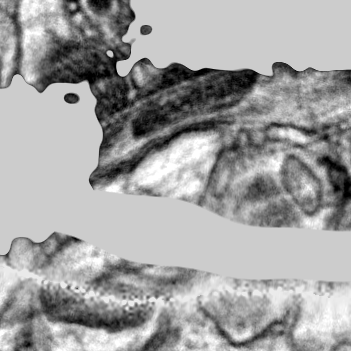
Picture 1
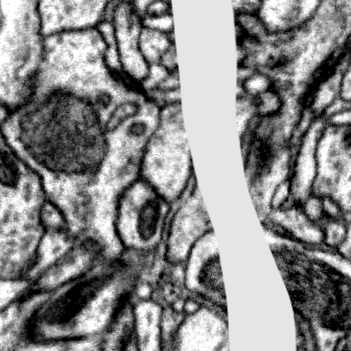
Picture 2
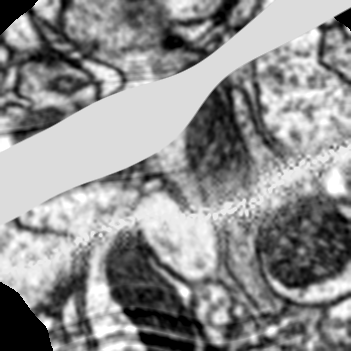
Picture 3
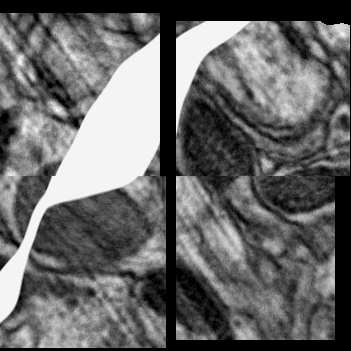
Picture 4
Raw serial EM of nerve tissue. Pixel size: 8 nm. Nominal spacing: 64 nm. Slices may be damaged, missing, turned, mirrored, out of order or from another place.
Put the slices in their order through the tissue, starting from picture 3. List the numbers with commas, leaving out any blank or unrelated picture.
3, 1, 4, 2

